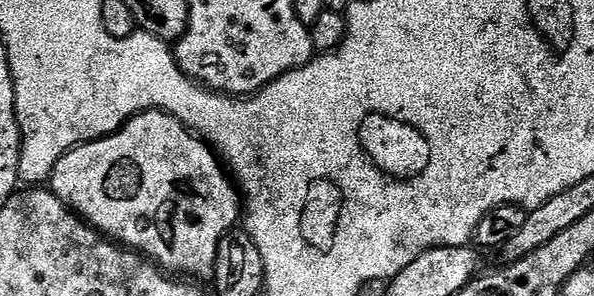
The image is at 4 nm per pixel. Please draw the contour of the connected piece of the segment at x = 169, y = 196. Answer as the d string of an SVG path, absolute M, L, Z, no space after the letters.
M138 112L132 120L127 121L122 128L118 128L112 136L90 140L88 144L78 144L73 150L65 153L57 162L57 166L51 171L49 188L57 198L61 198L63 204L67 205L75 215L82 216L92 228L96 228L104 236L136 252L143 253L148 260L158 264L160 268L168 273L178 274L183 278L195 278L191 276L214 277L217 250L221 246L221 238L225 238L228 232L238 225L235 223L238 220L240 223L241 220L241 193L233 183L232 177L225 171L224 165L219 157L215 155L211 145L168 112Z

